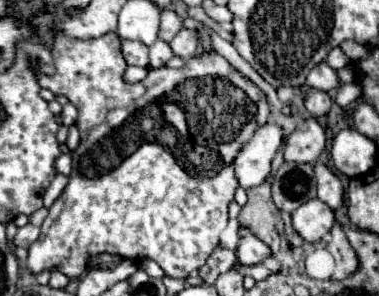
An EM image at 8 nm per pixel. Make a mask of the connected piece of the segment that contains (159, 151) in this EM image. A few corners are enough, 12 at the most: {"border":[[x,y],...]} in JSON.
{"border":[[58,31],[68,189],[26,263],[204,265],[264,93],[216,51],[128,85]]}

